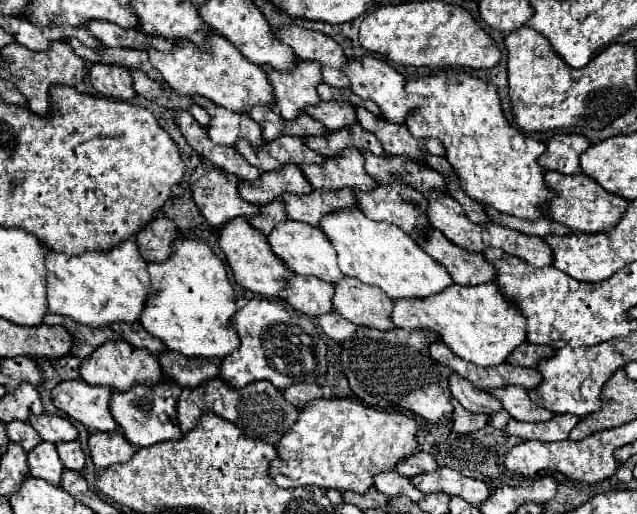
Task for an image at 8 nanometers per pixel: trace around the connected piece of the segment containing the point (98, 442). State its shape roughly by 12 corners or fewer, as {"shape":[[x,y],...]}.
{"shape":[[94,433],[88,441],[98,469],[128,463],[136,449],[122,433]]}

